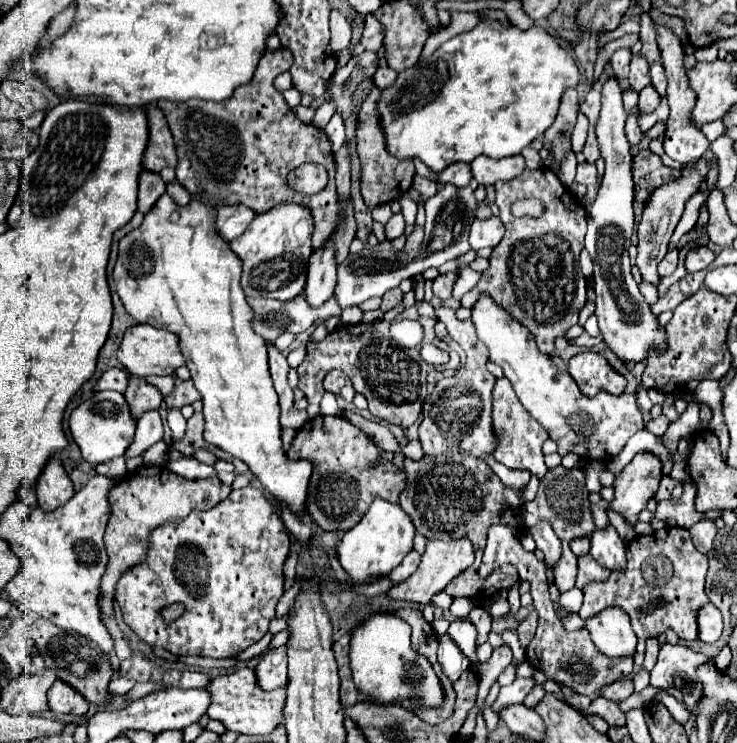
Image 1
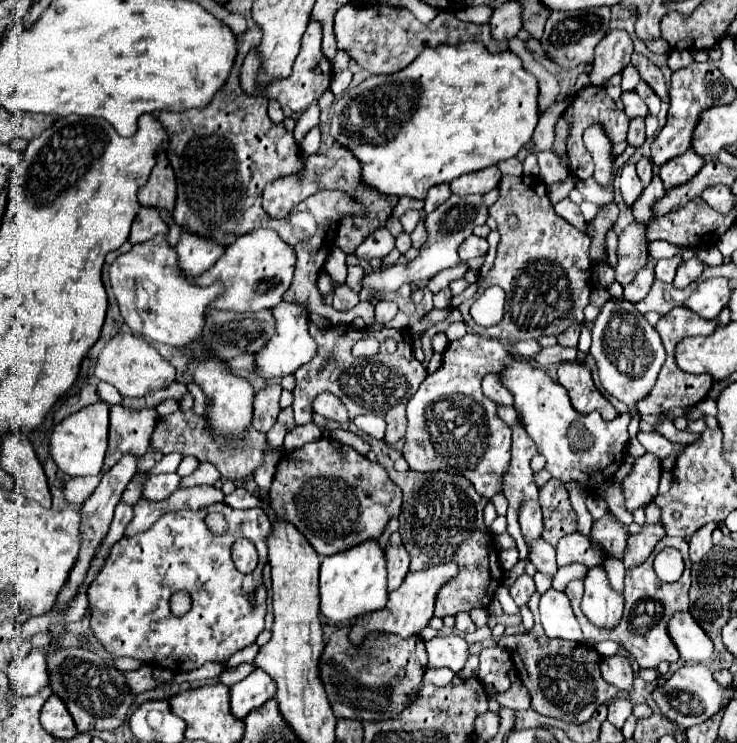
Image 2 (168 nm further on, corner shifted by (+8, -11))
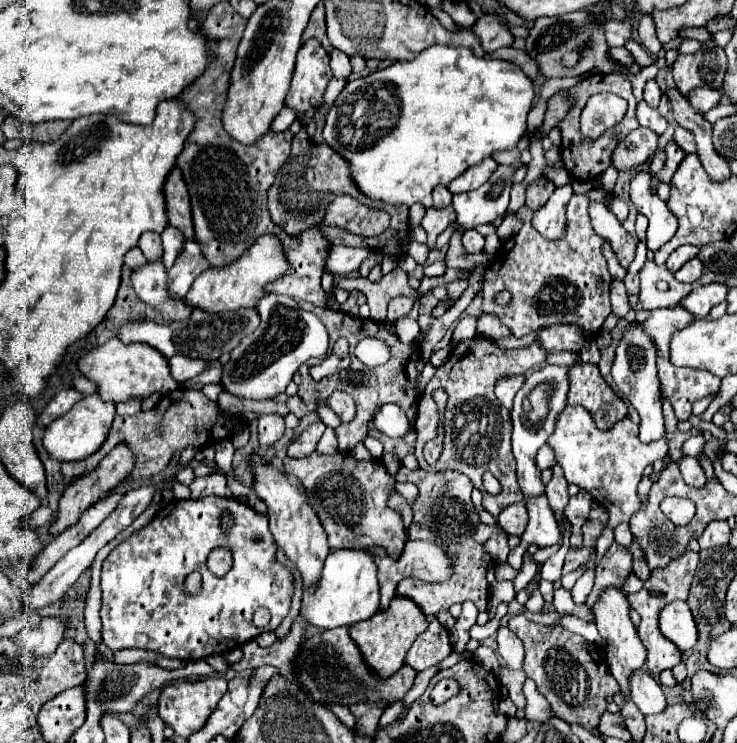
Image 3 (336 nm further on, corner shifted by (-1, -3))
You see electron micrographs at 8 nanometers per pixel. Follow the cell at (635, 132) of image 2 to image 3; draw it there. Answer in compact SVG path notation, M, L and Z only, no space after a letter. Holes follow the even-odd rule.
M638 127L618 143L616 151L612 153L612 165L618 171L636 169L656 153L656 141L658 137L650 129Z

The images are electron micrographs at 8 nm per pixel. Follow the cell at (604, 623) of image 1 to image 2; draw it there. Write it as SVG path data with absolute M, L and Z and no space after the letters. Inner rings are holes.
M621 655L601 657L601 675L607 683L615 685L621 691L629 691L633 683L633 669L631 663Z

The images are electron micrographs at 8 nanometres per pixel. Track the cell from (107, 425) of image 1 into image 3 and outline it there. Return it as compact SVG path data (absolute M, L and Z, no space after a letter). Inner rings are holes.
M98 395L84 397L72 407L72 411L64 413L50 427L44 429L42 445L58 461L80 461L80 459L86 459L88 455L96 453L100 449L100 445L106 441L110 425L114 421L114 413L116 413L114 403L104 403Z

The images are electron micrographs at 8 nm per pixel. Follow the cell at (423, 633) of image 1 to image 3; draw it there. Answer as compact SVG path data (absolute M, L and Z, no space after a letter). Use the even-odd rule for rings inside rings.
M338 627L332 631L322 631L306 637L300 643L300 651L294 659L294 665L296 665L296 679L316 701L338 703L346 707L364 699L372 703L388 703L388 705L400 701L406 695L406 691L412 687L416 677L416 671L404 665L392 677L376 679L364 665L358 647L352 643L348 635L348 627Z

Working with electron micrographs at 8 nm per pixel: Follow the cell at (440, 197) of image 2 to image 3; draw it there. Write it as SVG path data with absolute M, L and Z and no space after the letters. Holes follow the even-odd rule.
M444 185L436 187L436 191L432 191L432 197L434 197L434 209L444 209L452 203L452 193L446 191Z

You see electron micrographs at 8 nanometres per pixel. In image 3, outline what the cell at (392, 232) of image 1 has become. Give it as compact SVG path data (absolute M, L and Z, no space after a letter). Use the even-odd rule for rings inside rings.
M330 247L324 271L328 271L330 275L348 275L360 267L368 253L370 249L360 247Z

